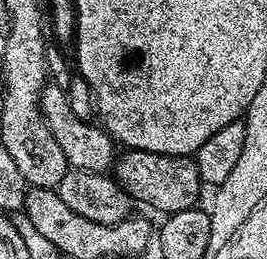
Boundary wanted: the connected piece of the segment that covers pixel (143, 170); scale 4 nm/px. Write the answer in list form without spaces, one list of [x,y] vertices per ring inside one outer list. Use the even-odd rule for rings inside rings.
[[[135,148],[123,151],[115,159],[112,179],[130,195],[131,200],[139,205],[147,204],[148,207],[162,212],[161,214],[195,207],[199,203],[198,195],[204,191],[200,170],[193,158],[156,154]]]

